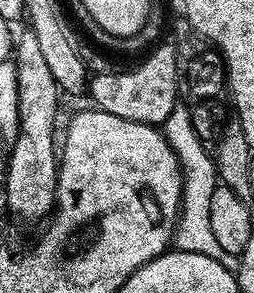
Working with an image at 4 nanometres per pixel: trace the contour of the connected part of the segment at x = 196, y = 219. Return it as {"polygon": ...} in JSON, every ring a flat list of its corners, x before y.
{"polygon":[[174,106,168,120,162,124,162,131,182,168,182,208,178,215,178,225,174,228,173,249,203,254,224,264,224,268,231,272,237,271,238,255,224,252,212,232,212,192,220,185,220,179,200,136,196,136,196,128,192,128,192,116,185,106]]}

